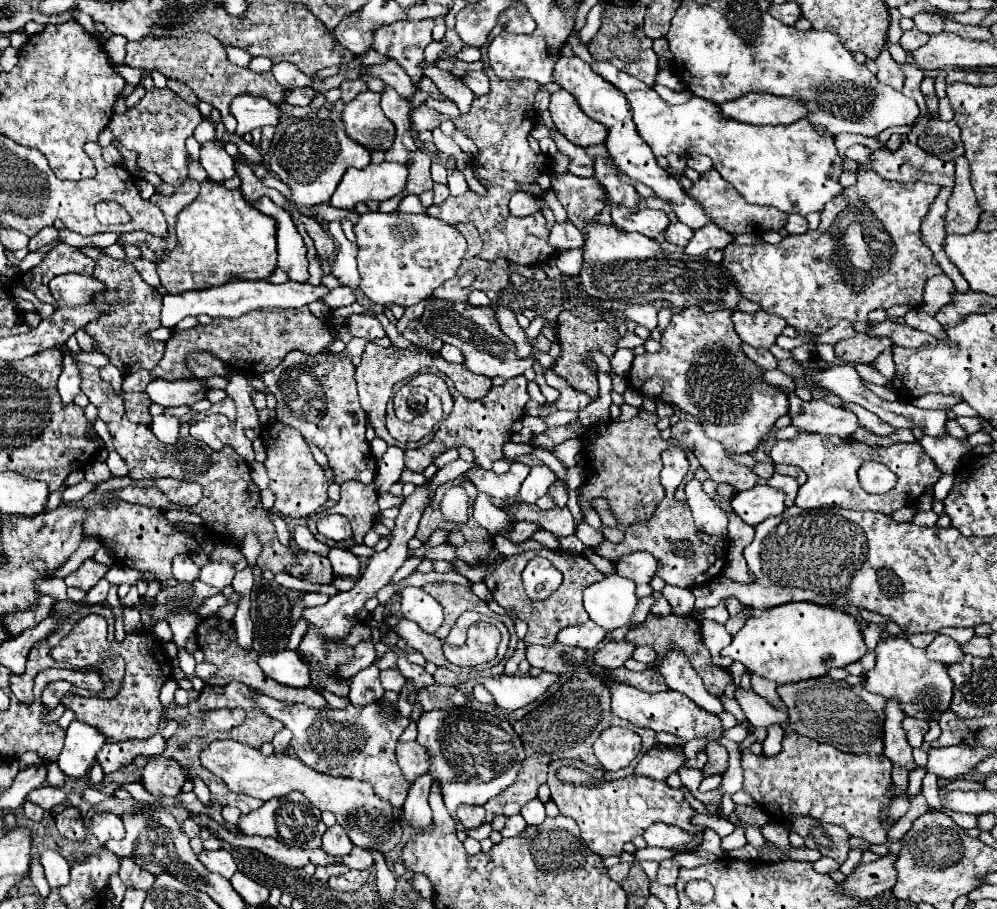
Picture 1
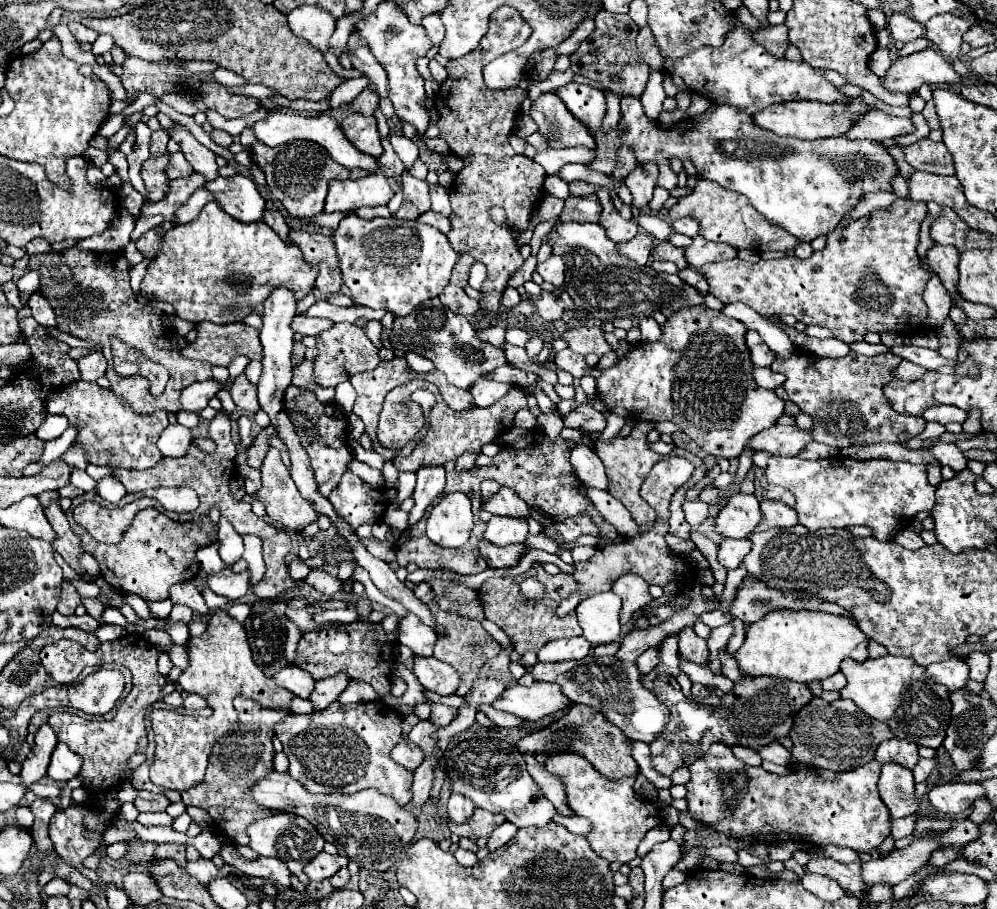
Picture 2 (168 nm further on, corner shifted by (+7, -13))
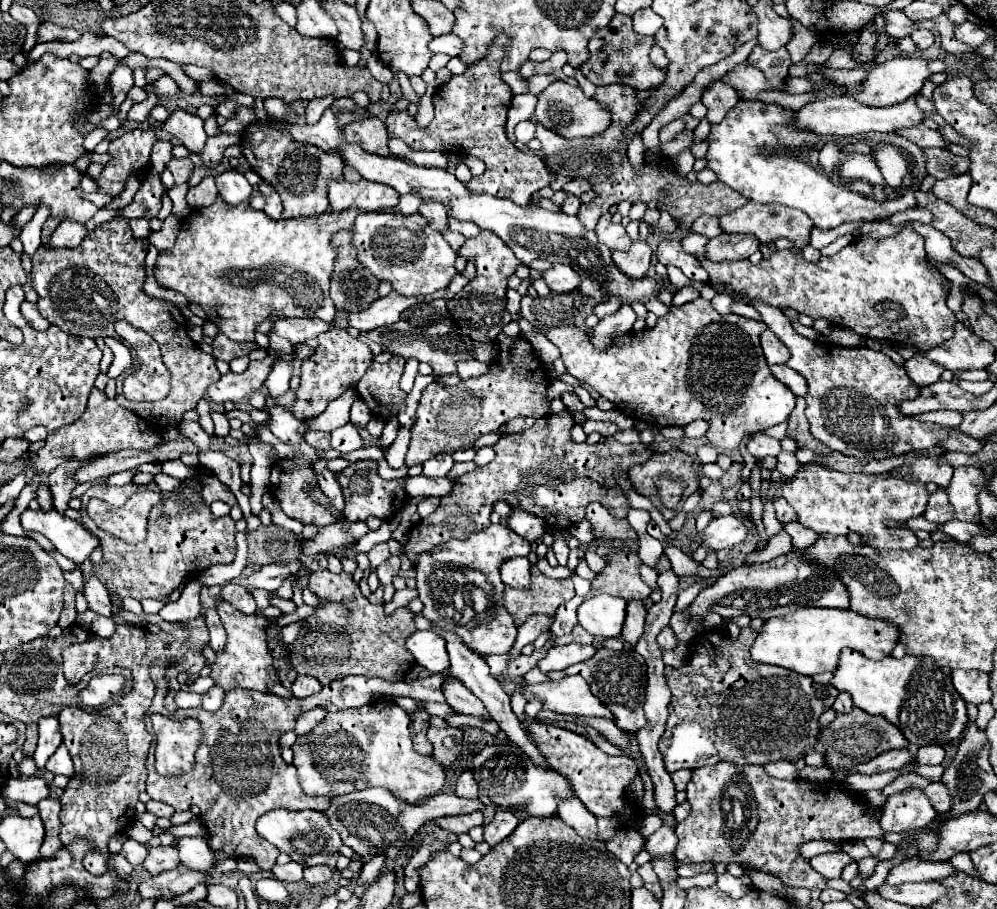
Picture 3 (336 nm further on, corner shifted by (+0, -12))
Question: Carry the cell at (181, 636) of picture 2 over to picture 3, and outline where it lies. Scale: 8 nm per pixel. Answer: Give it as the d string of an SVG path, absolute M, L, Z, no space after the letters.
M188 582L176 602L166 604L158 614L166 622L188 622L200 616L202 606L200 606L200 584L198 582Z

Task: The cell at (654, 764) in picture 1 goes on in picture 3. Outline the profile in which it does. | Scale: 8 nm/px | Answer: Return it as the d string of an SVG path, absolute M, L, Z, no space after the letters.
M750 628L740 630L740 638L732 642L726 634L718 630L698 632L696 648L692 658L682 668L666 666L664 674L672 700L668 704L668 722L660 738L660 752L664 756L666 770L672 774L676 770L712 766L720 760L734 764L766 764L770 760L798 760L804 756L806 748L816 746L818 718L836 700L836 688L830 684L816 684L810 676L800 676L786 668L776 668L768 664L756 664L750 658L750 646L756 632Z

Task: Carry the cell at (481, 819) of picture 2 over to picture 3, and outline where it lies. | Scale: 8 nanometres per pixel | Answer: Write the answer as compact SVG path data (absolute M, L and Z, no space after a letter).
M472 812L472 814L464 814L464 816L446 816L446 818L436 818L434 822L440 826L440 828L444 828L444 830L448 830L448 832L454 832L454 834L464 834L464 832L468 832L470 828L474 828L474 826L482 826L482 814L480 812Z

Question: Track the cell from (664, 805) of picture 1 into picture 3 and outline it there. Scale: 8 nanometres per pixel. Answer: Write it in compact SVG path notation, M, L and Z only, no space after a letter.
M532 722L528 728L536 748L546 756L548 764L570 782L576 796L584 802L584 806L588 806L588 810L592 810L592 814L598 818L616 818L618 822L630 826L630 814L638 812L640 808L626 800L626 788L638 776L638 766L628 756L608 756L586 736L558 726Z

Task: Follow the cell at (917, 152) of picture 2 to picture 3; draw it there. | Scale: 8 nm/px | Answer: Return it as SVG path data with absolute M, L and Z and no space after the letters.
M924 148L922 154L926 156L926 172L938 180L948 178L948 176L966 174L970 168L968 158L956 156L948 152L946 148Z

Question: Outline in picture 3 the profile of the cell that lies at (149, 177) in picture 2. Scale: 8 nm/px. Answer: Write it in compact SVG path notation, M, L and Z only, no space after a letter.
M146 172L142 178L142 186L138 194L134 196L134 202L126 206L120 216L124 218L156 218L160 208L162 208L162 196L164 196L164 186L160 180L158 172Z

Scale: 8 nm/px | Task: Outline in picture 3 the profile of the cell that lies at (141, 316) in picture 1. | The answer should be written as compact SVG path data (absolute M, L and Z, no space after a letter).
M114 218L112 222L98 226L76 248L46 248L46 246L40 246L32 256L32 286L40 296L40 300L38 300L40 314L44 314L52 324L56 324L58 328L62 328L68 334L88 336L88 338L114 336L114 324L118 320L126 320L134 328L150 334L160 344L164 364L168 368L174 368L174 370L170 370L172 372L172 390L170 390L168 398L164 398L164 402L128 402L122 396L122 386L120 386L118 394L116 394L116 402L120 406L132 410L134 414L138 414L146 422L154 424L156 428L164 428L166 424L180 424L182 414L196 408L196 404L204 396L206 388L220 378L220 372L214 364L216 362L214 356L202 352L198 348L198 344L188 338L186 318L180 312L180 308L176 308L172 302L148 298L144 294L144 290L142 290L142 284L144 284L144 278L146 278L144 258L146 258L146 252L148 252L148 246L144 242L146 240L140 242L132 236L132 230L130 230L130 224L128 224L126 218Z

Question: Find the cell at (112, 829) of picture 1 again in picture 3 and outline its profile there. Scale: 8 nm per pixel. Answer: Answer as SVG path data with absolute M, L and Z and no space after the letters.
M128 838L128 840L124 842L120 854L122 854L130 864L142 864L142 862L146 860L146 856L148 856L148 850L146 850L140 842Z

